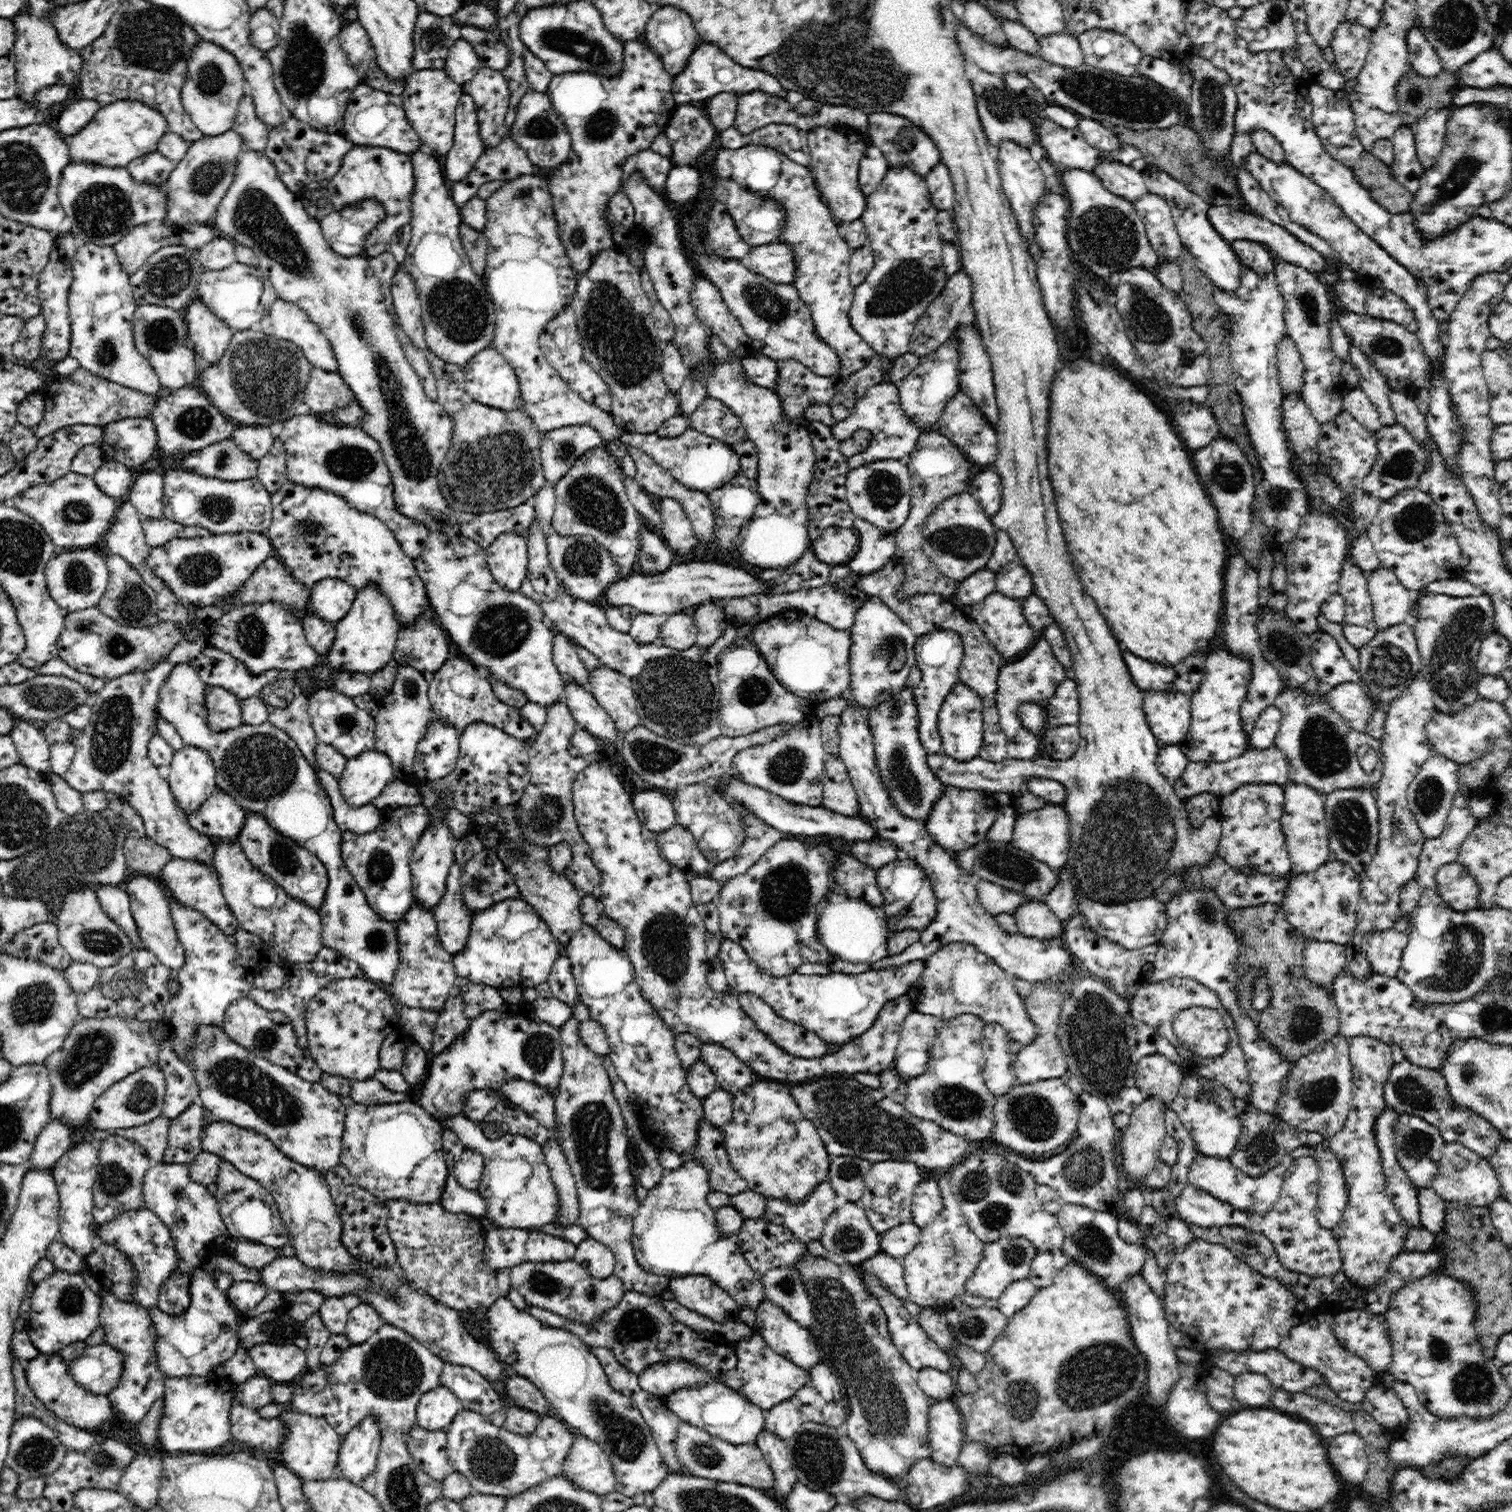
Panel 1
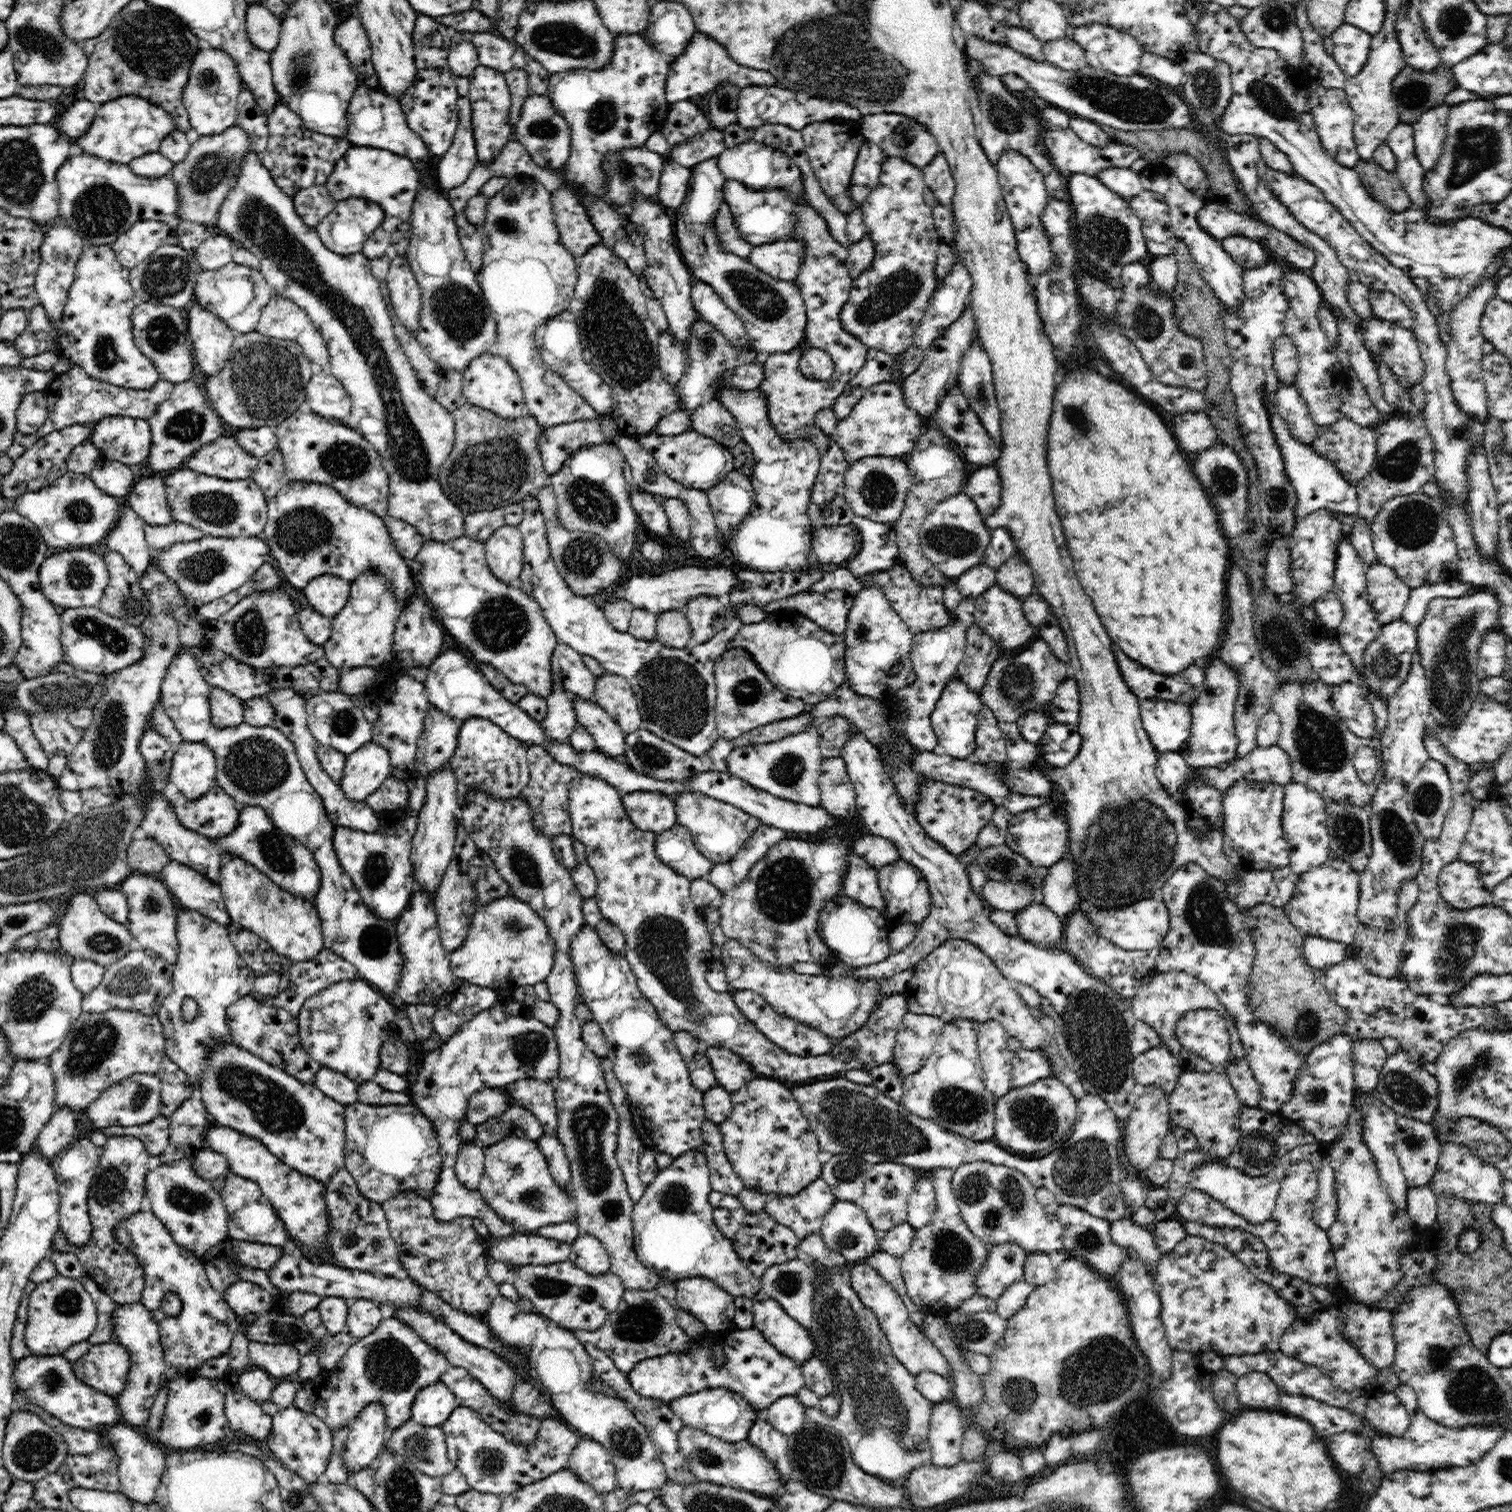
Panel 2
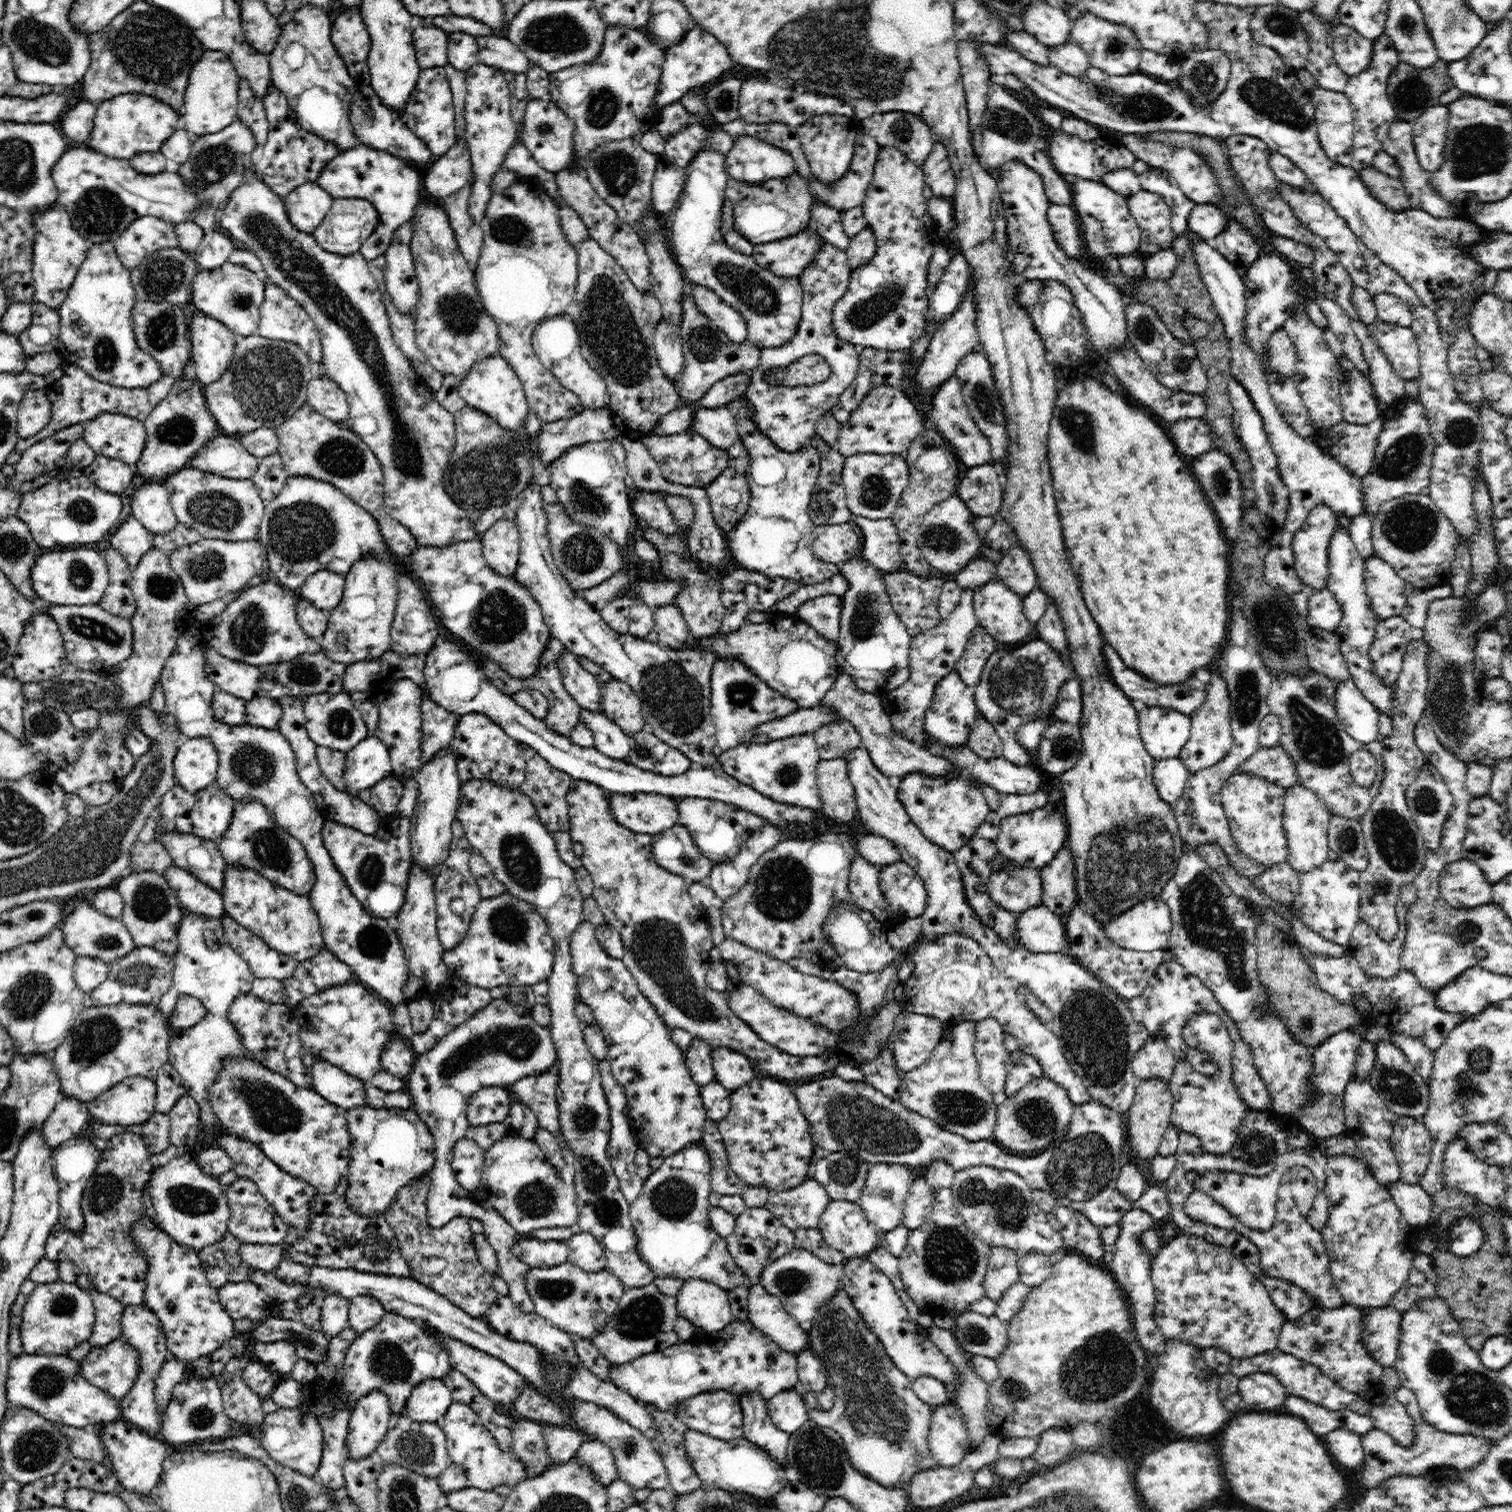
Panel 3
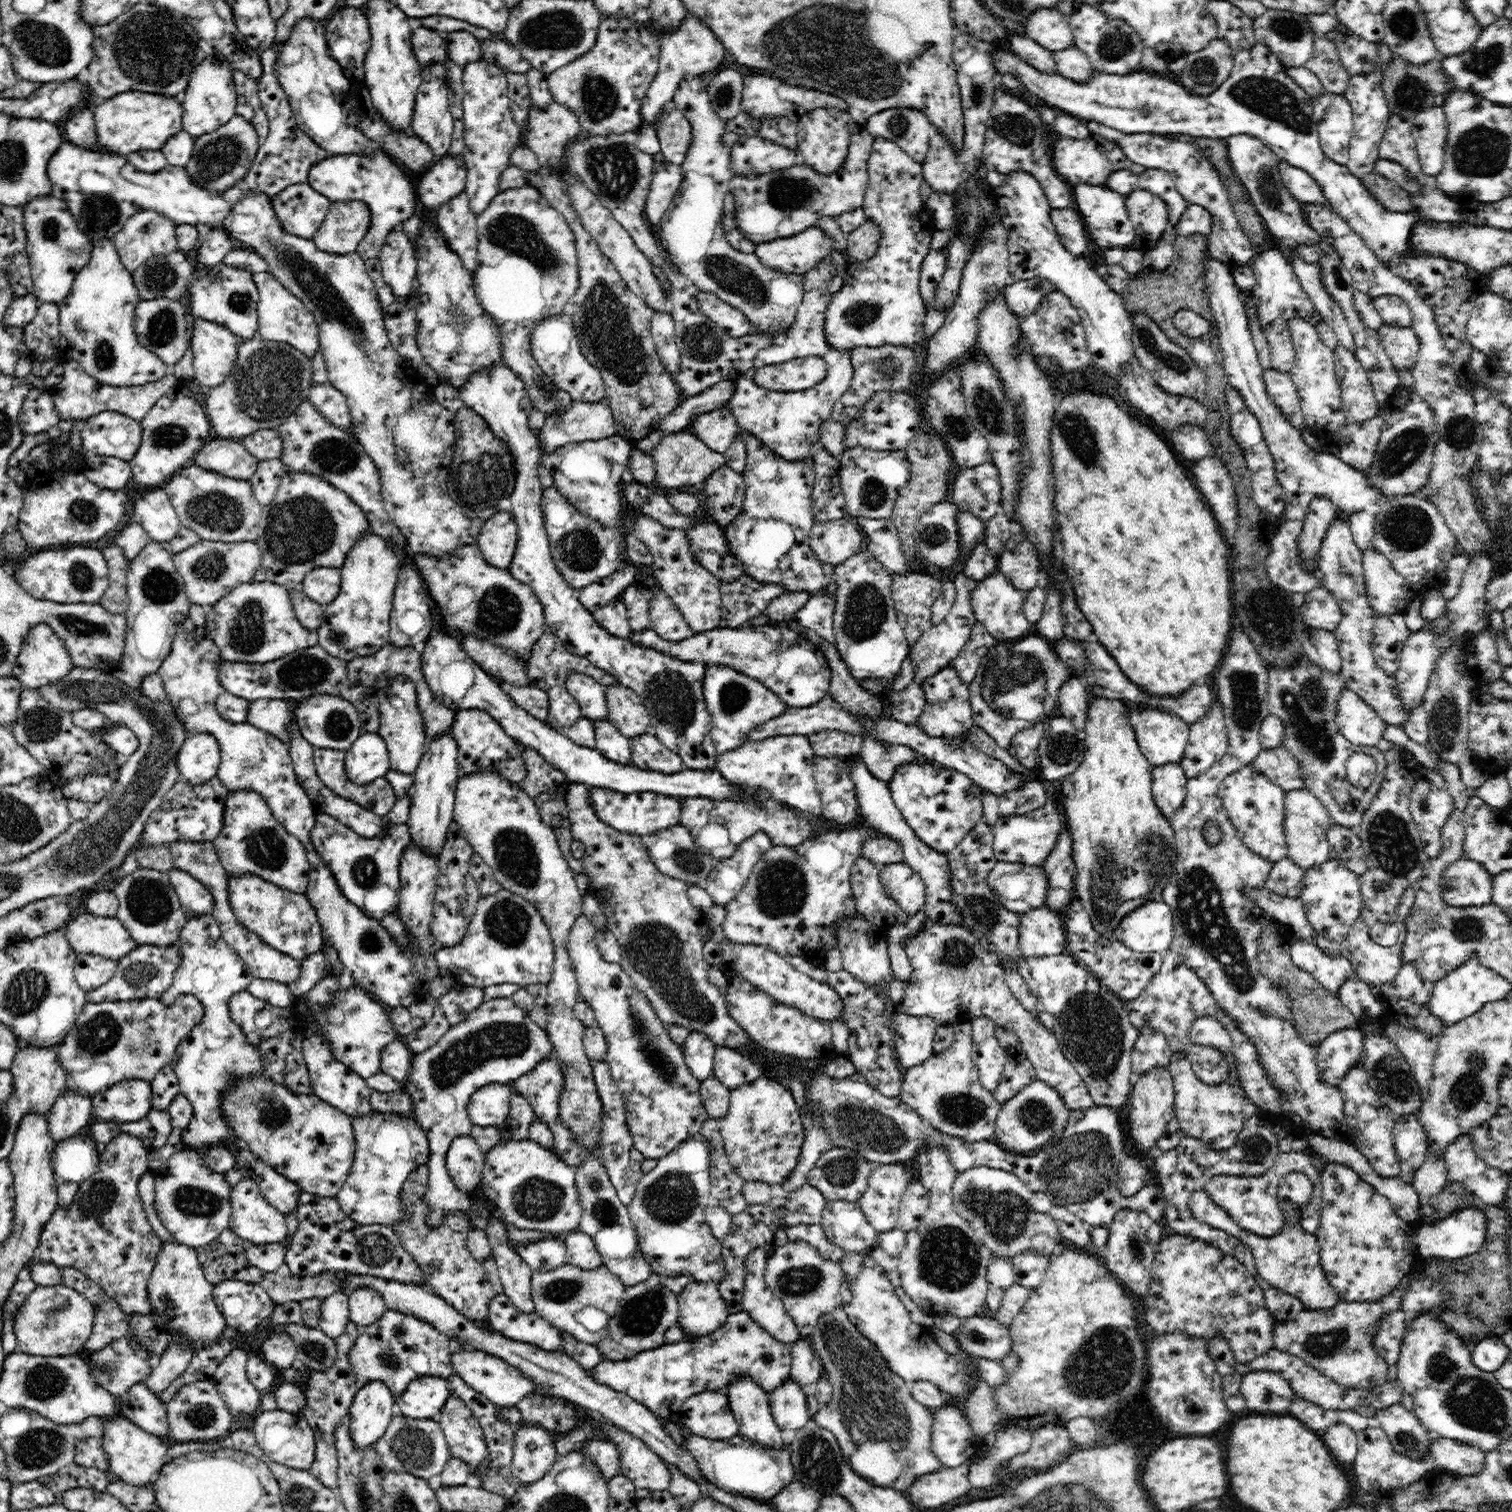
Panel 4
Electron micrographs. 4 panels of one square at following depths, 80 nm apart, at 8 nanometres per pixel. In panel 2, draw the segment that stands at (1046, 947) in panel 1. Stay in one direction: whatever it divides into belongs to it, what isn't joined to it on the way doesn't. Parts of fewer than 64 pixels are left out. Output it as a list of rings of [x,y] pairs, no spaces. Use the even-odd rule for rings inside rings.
[[[851,724],[851,730],[848,732],[848,740],[844,739],[844,749],[841,758],[847,766],[851,784],[855,791],[855,806],[859,816],[862,817],[864,826],[868,832],[877,837],[886,838],[893,842],[900,854],[901,860],[904,860],[912,866],[915,866],[927,882],[930,896],[931,907],[928,916],[918,924],[916,938],[900,952],[892,952],[886,960],[870,966],[862,966],[857,969],[846,969],[844,976],[857,978],[858,980],[884,980],[892,978],[894,974],[902,972],[930,954],[937,946],[950,939],[964,939],[974,943],[982,952],[986,953],[992,962],[999,968],[999,971],[1008,980],[1017,983],[1027,984],[1040,994],[1043,1000],[1050,1001],[1055,1014],[1056,1025],[1054,1027],[1054,1042],[1058,1044],[1062,1058],[1067,1062],[1070,1070],[1074,1071],[1081,1078],[1083,1087],[1087,1094],[1098,1096],[1108,1103],[1108,1106],[1114,1111],[1117,1120],[1124,1124],[1128,1115],[1132,1112],[1137,1102],[1138,1094],[1134,1092],[1136,1081],[1133,1075],[1133,1058],[1139,1054],[1150,1050],[1150,1048],[1164,1045],[1161,1036],[1150,1025],[1136,1020],[1131,1009],[1131,1002],[1120,994],[1117,994],[1110,985],[1107,985],[1102,979],[1096,978],[1083,969],[1083,966],[1076,962],[1076,959],[1063,947],[1040,948],[1033,942],[1024,940],[1019,935],[1008,936],[1004,934],[998,926],[989,919],[990,909],[985,906],[982,897],[978,896],[971,887],[969,876],[962,865],[958,856],[952,855],[944,849],[935,840],[932,840],[926,831],[920,826],[915,816],[910,812],[910,807],[906,807],[897,794],[894,784],[889,778],[886,767],[880,760],[880,753],[872,747],[872,743],[856,729],[856,725]]]

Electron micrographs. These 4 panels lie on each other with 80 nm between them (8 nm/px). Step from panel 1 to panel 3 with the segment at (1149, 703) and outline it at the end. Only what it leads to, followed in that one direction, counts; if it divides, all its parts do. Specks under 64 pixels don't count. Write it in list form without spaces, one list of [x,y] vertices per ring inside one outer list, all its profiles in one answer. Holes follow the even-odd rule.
[[[1140,700],[1131,702],[1134,709],[1138,712],[1138,723],[1140,737],[1144,740],[1144,747],[1152,759],[1156,762],[1160,760],[1177,758],[1184,749],[1186,742],[1191,734],[1191,716],[1176,712],[1163,706],[1148,706]]]

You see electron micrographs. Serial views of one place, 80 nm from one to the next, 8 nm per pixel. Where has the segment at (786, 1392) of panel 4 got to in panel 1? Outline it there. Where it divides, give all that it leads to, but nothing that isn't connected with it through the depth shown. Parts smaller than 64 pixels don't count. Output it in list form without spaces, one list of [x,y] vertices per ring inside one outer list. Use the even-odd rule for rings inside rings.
[[[786,1399],[764,1412],[764,1428],[784,1440],[798,1433],[800,1427],[807,1421],[798,1404],[792,1399]]]

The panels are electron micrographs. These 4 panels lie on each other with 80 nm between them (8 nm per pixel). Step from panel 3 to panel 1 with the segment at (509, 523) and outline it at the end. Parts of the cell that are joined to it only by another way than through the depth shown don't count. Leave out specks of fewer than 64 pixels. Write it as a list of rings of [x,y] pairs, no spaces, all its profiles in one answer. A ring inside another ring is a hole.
[[[502,533],[486,551],[487,565],[496,584],[508,591],[520,591],[528,568],[524,534]]]

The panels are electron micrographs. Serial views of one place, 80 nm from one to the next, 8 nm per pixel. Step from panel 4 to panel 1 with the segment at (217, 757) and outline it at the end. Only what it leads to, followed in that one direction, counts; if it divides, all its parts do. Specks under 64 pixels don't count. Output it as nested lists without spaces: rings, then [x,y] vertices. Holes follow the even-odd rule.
[[[185,746],[175,752],[168,778],[179,812],[187,816],[217,790],[216,765],[208,752]]]

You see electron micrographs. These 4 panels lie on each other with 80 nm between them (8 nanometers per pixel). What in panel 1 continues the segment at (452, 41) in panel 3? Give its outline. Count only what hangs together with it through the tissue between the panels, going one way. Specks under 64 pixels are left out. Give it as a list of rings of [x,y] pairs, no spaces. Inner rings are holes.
[[[457,37],[454,46],[450,47],[444,68],[448,76],[462,85],[475,75],[478,68],[480,61],[474,47]]]

